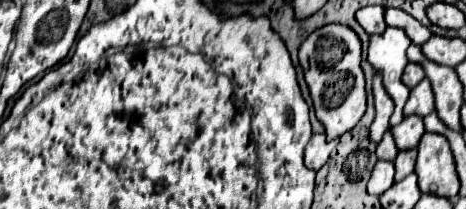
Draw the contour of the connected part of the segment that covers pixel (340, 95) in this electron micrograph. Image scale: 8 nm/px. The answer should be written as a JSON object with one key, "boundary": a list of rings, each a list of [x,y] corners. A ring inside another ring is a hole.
{"boundary":[[[326,24],[314,30],[300,46],[300,64],[304,68],[304,78],[310,88],[310,96],[316,108],[318,120],[326,128],[326,136],[338,138],[358,124],[366,112],[366,88],[364,72],[360,68],[362,44],[356,32],[346,24]],[[308,60],[308,70],[306,70]]]}

